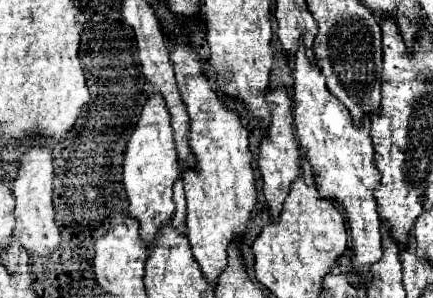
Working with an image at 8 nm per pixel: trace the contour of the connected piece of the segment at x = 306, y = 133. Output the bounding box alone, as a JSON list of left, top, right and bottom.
[293,41,381,275]

